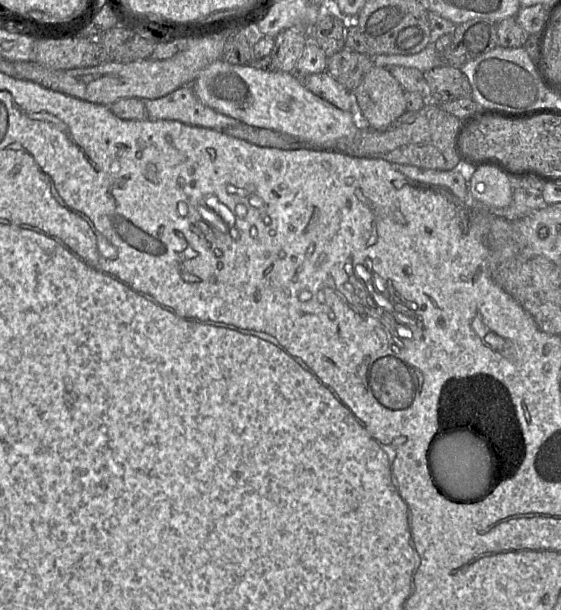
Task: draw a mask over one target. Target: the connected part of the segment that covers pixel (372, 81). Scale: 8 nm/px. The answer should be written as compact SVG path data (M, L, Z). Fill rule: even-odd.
M374 65L353 93L359 106L359 123L374 130L386 130L406 111L404 90L388 69Z

